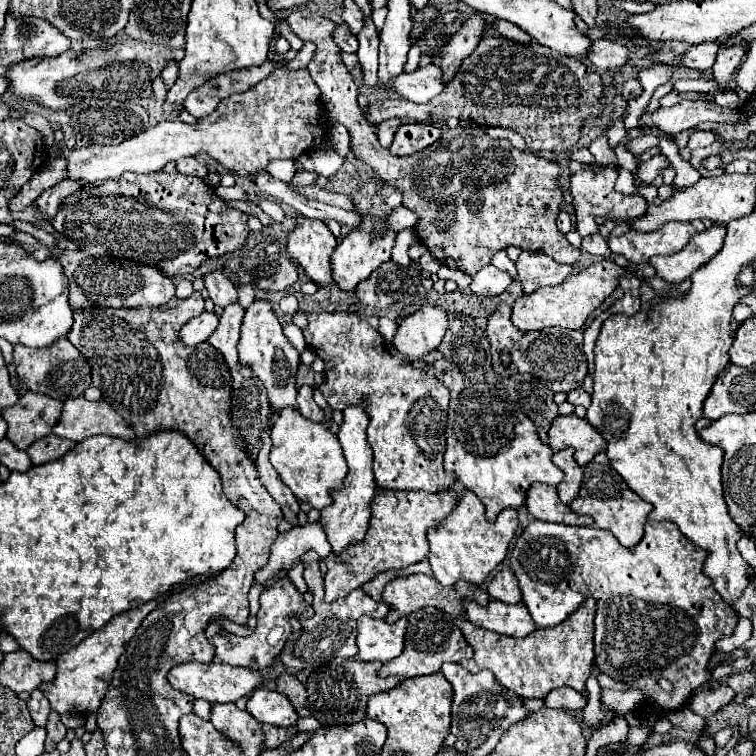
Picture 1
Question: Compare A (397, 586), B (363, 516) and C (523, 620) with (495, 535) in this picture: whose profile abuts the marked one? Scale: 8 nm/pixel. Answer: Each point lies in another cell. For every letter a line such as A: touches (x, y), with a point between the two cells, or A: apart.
A: touches (454, 583)
B: apart
C: apart

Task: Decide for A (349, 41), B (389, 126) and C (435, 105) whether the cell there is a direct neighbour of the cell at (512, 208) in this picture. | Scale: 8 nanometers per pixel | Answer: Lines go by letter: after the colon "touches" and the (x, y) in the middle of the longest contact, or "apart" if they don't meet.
A: touches (335, 40)
B: touches (379, 142)
C: touches (533, 152)

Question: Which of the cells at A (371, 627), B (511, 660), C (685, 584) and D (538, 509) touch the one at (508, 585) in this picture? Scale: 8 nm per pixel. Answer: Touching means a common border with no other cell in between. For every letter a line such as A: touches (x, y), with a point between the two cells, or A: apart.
A: apart
B: apart
C: touches (517, 583)
D: apart

